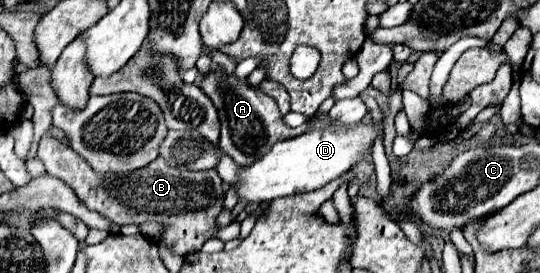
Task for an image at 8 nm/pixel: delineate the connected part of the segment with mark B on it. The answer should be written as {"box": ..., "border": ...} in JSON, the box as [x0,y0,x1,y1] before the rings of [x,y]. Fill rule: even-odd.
{"box":[38,135,240,255],"border":[[[44,135],[40,139],[38,157],[42,159],[48,175],[54,175],[62,181],[66,181],[80,201],[90,207],[92,211],[98,211],[100,215],[108,217],[116,225],[128,225],[128,223],[144,223],[144,221],[160,221],[166,225],[166,231],[162,233],[160,241],[166,243],[172,251],[180,255],[194,253],[202,249],[204,241],[210,237],[218,237],[222,241],[230,241],[238,237],[240,225],[232,223],[228,227],[218,229],[216,217],[210,213],[222,211],[224,201],[224,185],[218,177],[216,169],[210,171],[180,171],[178,167],[170,167],[164,163],[164,159],[154,159],[148,167],[138,169],[130,175],[118,177],[118,175],[98,175],[92,171],[92,167],[70,147],[62,145],[58,139]]]}

